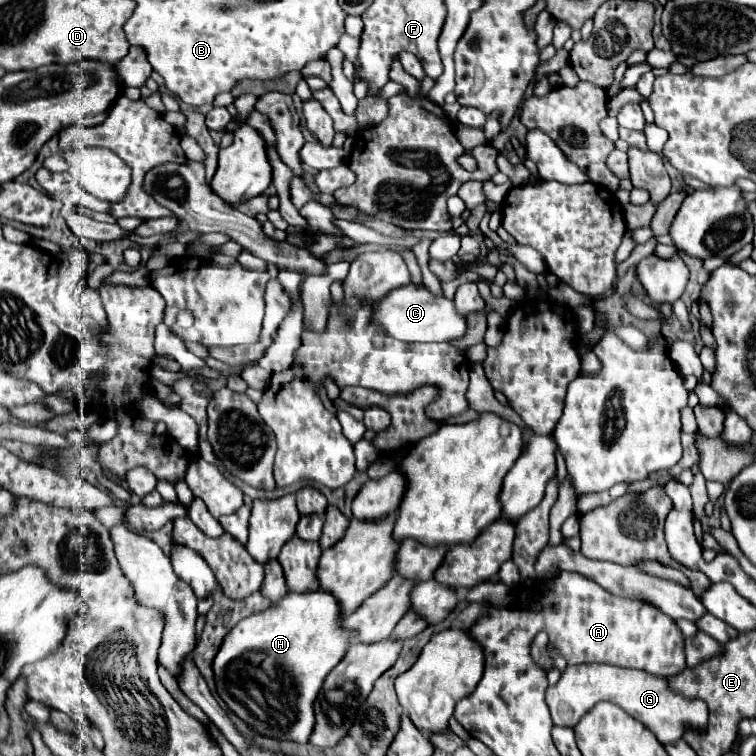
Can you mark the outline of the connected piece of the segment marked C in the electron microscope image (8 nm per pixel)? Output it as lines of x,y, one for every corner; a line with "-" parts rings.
414,284
392,290
382,302
374,304
374,318
392,338
404,342
452,342
466,334
466,316
456,310
452,300
434,296
428,288

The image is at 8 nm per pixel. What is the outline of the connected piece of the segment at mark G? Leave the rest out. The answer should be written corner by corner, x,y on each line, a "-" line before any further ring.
578,664
566,666
558,684
548,686
546,702
552,712
554,726
568,726
574,728
578,720
594,708
598,702
612,702
620,706
626,714
642,722
652,734
662,742
674,742
682,738
686,724
692,728
706,726
706,704
700,700
686,700
682,694
676,694
668,688
666,678
652,678
652,674
644,674
642,670
630,670
610,664

